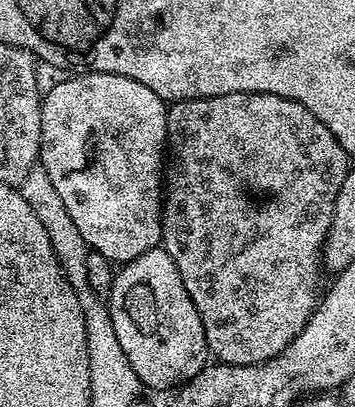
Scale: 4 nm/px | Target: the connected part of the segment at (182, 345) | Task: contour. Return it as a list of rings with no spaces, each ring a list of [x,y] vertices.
[[[152,249],[120,270],[107,293],[107,310],[127,361],[146,388],[176,388],[188,383],[206,367],[207,346],[200,314],[173,256],[165,249]]]

